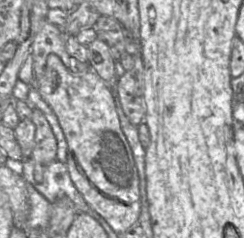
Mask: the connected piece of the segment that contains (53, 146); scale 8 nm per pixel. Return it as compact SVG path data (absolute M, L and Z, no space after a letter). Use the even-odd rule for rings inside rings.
M33 108L31 121L35 125L35 145L31 158L36 164L42 164L45 171L46 165L57 160L57 140L42 111Z

